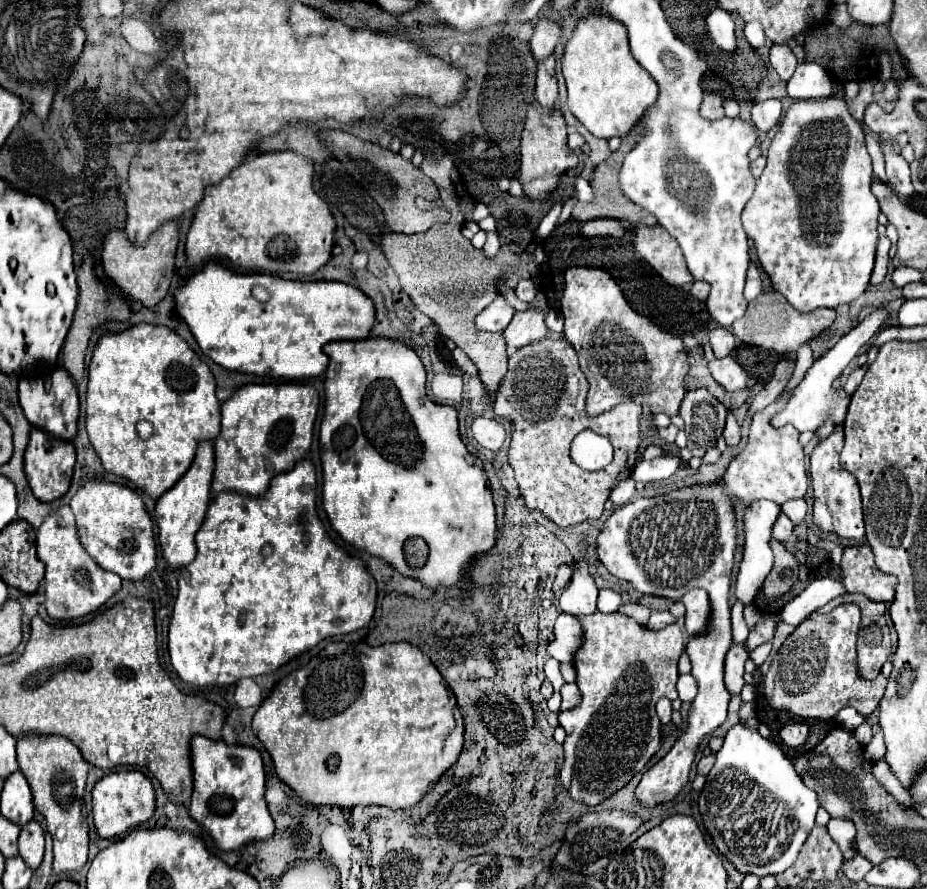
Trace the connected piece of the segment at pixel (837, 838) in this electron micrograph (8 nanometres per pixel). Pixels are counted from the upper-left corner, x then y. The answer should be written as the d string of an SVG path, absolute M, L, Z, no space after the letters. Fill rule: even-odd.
M829 820L827 824L829 836L833 838L833 842L841 848L843 858L851 858L857 854L855 850L855 826L847 820Z

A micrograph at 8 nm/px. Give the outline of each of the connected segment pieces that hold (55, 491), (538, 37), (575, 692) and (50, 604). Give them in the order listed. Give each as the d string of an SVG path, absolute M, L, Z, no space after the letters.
M31 430L31 440L25 450L25 476L39 502L49 504L49 502L61 498L69 490L73 466L75 466L75 448L73 446L65 446L63 442L53 442L53 438L45 438L45 434L41 434L41 430Z
M541 16L535 26L533 38L529 42L535 60L547 58L553 52L553 48L559 44L559 40L561 40L561 28L547 16Z
M565 684L561 688L561 698L563 698L563 702L561 702L563 712L573 710L573 708L577 708L581 704L581 694L579 694L579 688L575 684Z
M69 506L51 512L37 530L37 556L45 564L45 608L53 620L77 620L95 614L121 590L121 578L101 570L79 544L75 518Z

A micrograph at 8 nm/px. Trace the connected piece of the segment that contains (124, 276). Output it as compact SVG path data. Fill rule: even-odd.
M167 222L161 226L145 246L135 246L131 244L123 230L113 230L103 242L103 254L101 254L101 264L103 272L113 280L113 284L129 298L141 302L143 308L153 308L157 306L171 284L173 278L173 258L179 242L179 224L177 222Z

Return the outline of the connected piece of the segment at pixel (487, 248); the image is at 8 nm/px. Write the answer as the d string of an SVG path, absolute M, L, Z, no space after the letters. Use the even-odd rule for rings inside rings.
M487 232L487 242L485 242L485 246L483 246L483 252L487 254L487 256L495 256L497 254L497 250L499 250L499 236L497 236L497 232Z

